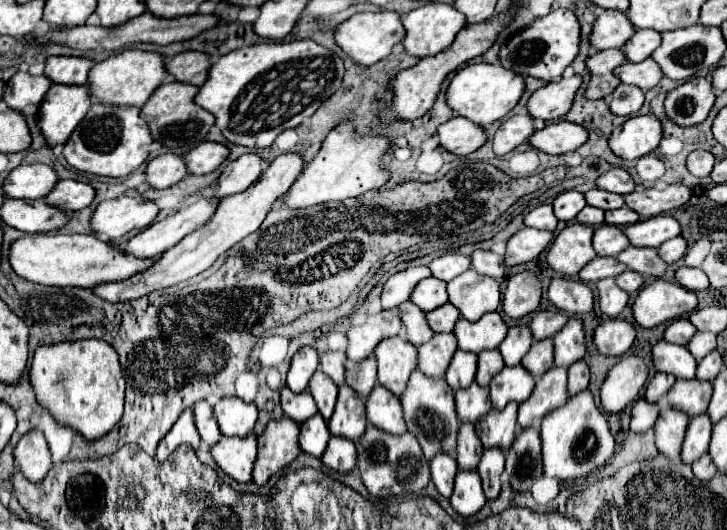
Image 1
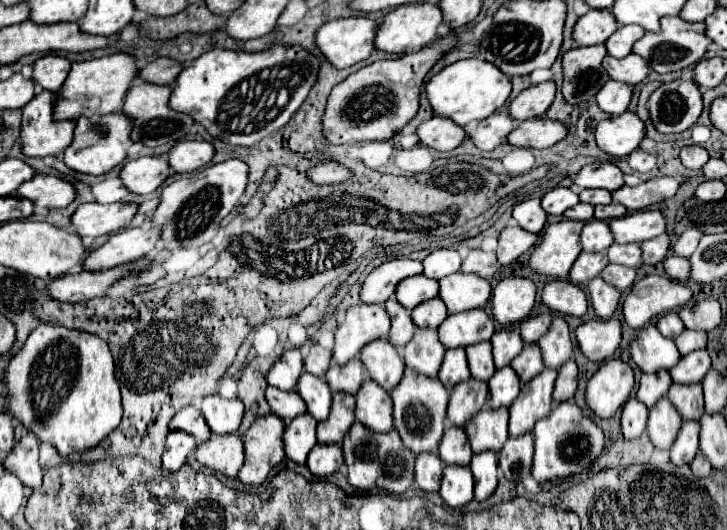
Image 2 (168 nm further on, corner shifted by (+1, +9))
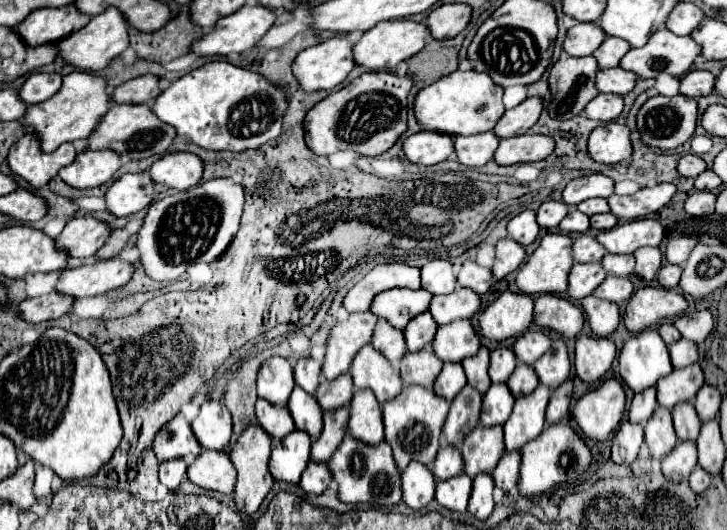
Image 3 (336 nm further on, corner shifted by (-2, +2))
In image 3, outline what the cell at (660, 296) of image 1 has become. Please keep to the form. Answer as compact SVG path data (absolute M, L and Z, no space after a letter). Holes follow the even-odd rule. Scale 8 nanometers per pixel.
M642 287L630 297L624 309L624 325L630 333L640 333L662 319L680 317L686 307L686 299L674 289Z

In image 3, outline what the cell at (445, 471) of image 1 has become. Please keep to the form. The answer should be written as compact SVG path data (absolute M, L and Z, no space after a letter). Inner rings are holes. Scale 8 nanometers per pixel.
M412 461L402 473L402 501L414 511L426 507L434 499L436 481L430 473L432 471L418 461Z

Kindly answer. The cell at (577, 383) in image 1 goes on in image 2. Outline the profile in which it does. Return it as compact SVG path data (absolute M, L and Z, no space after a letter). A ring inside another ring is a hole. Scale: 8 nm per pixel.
M567 360L561 368L559 368L559 376L555 382L555 392L553 392L553 400L555 402L563 402L573 398L577 390L577 364L575 360Z

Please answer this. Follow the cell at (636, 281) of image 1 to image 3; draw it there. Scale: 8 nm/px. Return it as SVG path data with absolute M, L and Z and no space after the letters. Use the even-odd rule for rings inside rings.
M608 275L602 281L602 285L594 289L592 295L598 297L598 299L606 299L606 301L612 301L612 303L620 305L620 303L630 299L630 295L632 295L632 283L626 277L612 277L612 275Z

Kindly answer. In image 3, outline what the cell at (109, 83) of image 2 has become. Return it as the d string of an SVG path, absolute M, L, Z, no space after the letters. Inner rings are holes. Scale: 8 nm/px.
M74 71L66 77L62 77L62 87L58 89L56 95L52 95L44 103L36 103L26 109L22 125L32 135L40 137L42 153L52 153L62 143L86 139L108 109L110 109L110 93L106 91L106 81L92 73Z

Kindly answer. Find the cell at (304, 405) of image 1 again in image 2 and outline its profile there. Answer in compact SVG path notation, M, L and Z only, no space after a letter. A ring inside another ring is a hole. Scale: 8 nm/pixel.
M269 386L265 396L273 414L281 416L285 422L291 422L293 418L307 412L305 400L297 392L285 392L285 390L277 390L275 386Z

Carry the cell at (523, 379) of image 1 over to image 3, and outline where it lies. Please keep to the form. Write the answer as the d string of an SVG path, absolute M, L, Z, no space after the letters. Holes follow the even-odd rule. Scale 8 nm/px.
M504 383L490 385L490 389L482 397L482 411L480 411L480 423L484 427L504 425L504 421L510 417L514 407L514 397L508 393L508 387Z

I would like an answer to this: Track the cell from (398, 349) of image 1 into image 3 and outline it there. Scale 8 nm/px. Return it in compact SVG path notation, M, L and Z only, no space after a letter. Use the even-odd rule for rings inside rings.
M370 345L362 347L358 355L352 361L350 375L354 381L354 387L358 389L372 389L376 399L380 403L386 403L394 399L402 391L402 381L400 373L376 353Z

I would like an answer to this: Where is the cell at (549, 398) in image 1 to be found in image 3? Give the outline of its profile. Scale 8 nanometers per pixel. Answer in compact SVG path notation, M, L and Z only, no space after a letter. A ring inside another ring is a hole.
M540 385L528 397L520 397L514 405L510 419L502 425L504 429L504 447L506 451L518 451L528 441L536 439L546 423L544 411L550 399L550 391Z

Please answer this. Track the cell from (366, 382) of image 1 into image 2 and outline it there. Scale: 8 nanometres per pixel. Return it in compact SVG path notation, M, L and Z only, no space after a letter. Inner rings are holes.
M353 358L341 366L333 362L325 374L325 380L329 382L331 390L341 390L349 394L357 394L363 378L365 378L365 366L359 358Z

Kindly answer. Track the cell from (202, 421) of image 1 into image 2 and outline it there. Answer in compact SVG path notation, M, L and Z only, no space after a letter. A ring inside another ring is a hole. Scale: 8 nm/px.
M185 406L185 408L181 408L181 410L173 416L169 428L185 430L187 434L195 436L197 444L209 440L209 436L211 436L211 430L209 430L209 426L205 424L205 418L203 418L201 410L193 408L193 406Z

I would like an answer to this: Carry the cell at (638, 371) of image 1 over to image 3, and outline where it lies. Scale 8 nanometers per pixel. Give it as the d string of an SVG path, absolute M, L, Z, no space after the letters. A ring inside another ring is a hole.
M608 379L576 401L572 417L584 437L604 441L618 427L624 407L626 395L622 383L616 379Z

